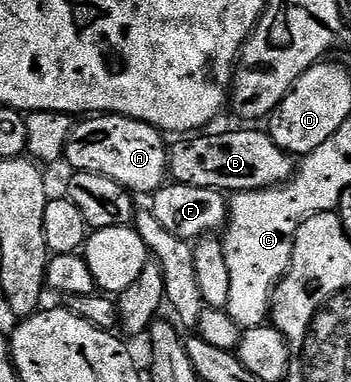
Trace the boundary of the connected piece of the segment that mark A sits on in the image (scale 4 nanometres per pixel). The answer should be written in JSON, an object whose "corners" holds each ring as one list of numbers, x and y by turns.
{"corners":[[97,113,82,119,85,120,74,126,64,148,64,162,69,162,73,171,90,171,111,177,111,181,138,196,148,196,166,182,169,153,166,136,157,128,138,119,112,113]]}

